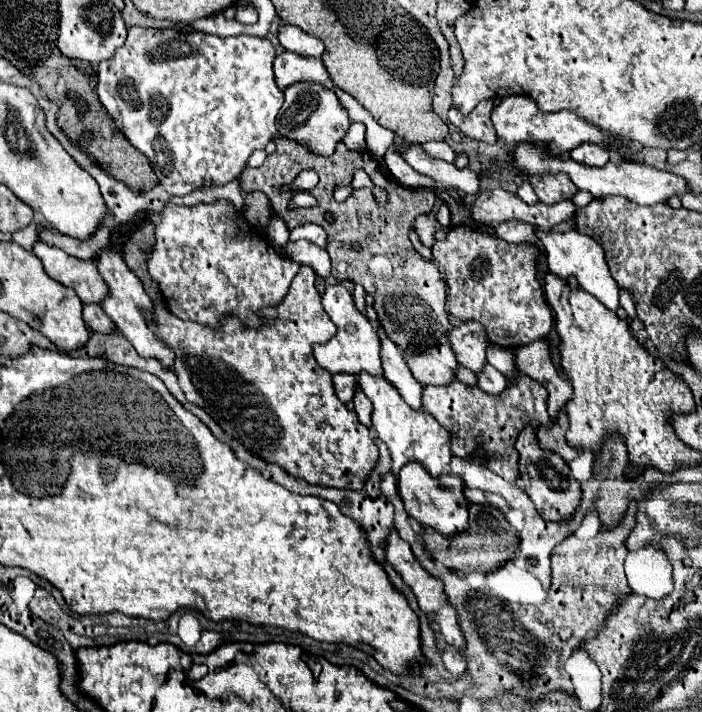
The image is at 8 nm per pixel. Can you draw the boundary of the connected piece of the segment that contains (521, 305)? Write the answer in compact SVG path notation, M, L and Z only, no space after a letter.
M466 226L450 228L446 240L432 246L432 254L444 270L450 288L448 312L462 322L480 322L486 328L488 340L502 348L526 346L548 336L552 328L552 310L546 304L542 284L536 278L539 253L535 245L508 244Z

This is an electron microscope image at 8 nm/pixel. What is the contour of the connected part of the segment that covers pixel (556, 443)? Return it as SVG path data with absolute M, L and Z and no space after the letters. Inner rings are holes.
M560 410L558 416L556 416L556 424L552 424L550 428L544 428L544 426L538 428L538 438L542 440L540 444L542 444L544 448L562 454L562 458L564 458L566 462L570 462L572 458L576 458L578 450L576 450L576 448L570 448L570 446L566 444L566 438L564 438L566 430L568 430L568 416L566 416L564 410Z

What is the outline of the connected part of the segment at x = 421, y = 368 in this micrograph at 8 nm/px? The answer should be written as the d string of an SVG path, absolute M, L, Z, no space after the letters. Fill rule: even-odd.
M448 344L432 346L432 350L404 350L404 360L412 376L422 384L448 384L454 380L458 362Z

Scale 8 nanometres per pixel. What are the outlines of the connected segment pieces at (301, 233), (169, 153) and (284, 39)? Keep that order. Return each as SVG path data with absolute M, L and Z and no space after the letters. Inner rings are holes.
M300 224L300 226L296 226L292 232L290 232L290 240L310 240L312 244L316 244L318 248L326 248L326 232L324 232L324 228L322 226L318 226L318 224Z
M132 26L128 28L128 38L120 50L110 60L104 60L96 66L98 74L98 96L108 114L114 118L118 130L132 142L134 148L138 148L142 154L150 158L150 164L160 180L160 184L166 188L168 194L172 196L186 196L198 188L208 188L212 184L226 184L242 174L242 170L248 164L248 158L254 150L266 148L266 144L278 134L276 130L276 116L280 106L284 104L284 92L276 86L274 82L274 72L272 72L272 62L274 62L274 48L266 38L254 38L254 36L232 36L232 38L220 38L214 34L204 34L204 32L184 32L184 30L174 30L174 28L144 28L144 26Z
M282 24L278 28L278 40L288 52L296 52L300 56L320 58L324 52L324 44L316 36L310 36L308 32L304 32L292 24Z

